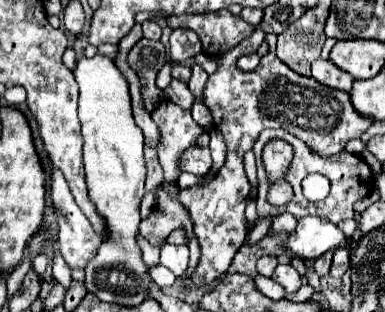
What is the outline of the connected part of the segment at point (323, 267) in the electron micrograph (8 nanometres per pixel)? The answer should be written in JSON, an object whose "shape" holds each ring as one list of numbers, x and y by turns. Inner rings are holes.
{"shape":[[332,251,324,253,322,257,318,257,318,259,314,261,314,271,316,271,320,277,322,277,322,275,328,275,330,265,332,265]]}

